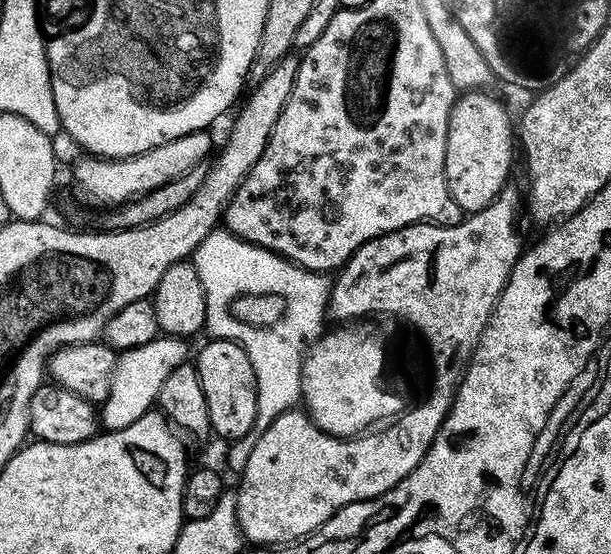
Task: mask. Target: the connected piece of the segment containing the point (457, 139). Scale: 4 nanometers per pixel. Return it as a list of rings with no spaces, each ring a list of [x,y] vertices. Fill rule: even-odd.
[[[485,90],[467,91],[454,100],[448,121],[444,169],[448,189],[463,213],[483,211],[507,186],[510,166],[516,159],[516,127],[498,99]]]

